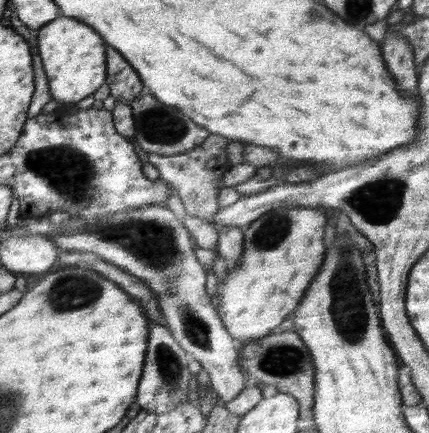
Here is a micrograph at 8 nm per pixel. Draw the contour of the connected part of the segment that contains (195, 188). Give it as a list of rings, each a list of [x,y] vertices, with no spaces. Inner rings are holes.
[[[210,134],[204,143],[188,152],[174,156],[147,153],[145,160],[158,169],[160,179],[172,184],[189,215],[209,220],[219,211],[218,183],[224,177],[224,173],[232,167],[226,150],[228,142],[229,139]]]

